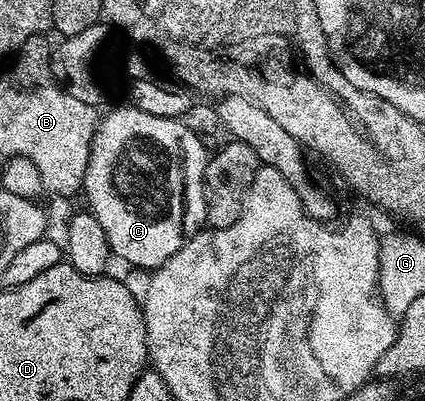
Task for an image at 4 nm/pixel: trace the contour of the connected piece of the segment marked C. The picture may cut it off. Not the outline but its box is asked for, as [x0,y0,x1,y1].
[81,104,208,271]

